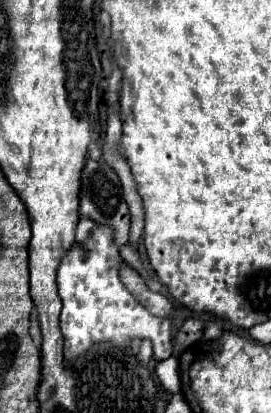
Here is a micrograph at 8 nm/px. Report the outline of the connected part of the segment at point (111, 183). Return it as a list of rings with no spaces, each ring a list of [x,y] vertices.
[[[86,158],[86,164],[82,170],[82,186],[80,186],[80,216],[88,216],[98,224],[108,224],[118,228],[118,244],[128,242],[130,210],[122,194],[122,184],[110,164]]]

